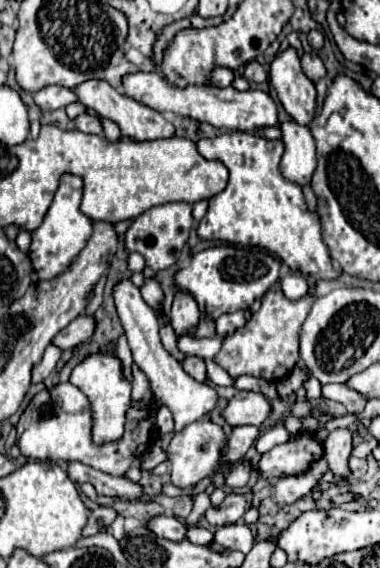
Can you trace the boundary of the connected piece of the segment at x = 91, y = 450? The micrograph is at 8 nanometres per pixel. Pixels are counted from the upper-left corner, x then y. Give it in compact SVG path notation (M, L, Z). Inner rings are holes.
M60 383L54 389L40 391L22 413L16 429L18 429L16 445L20 447L20 453L26 459L30 461L80 461L108 475L124 475L132 465L138 465L140 457L150 449L150 445L158 437L154 411L132 401L124 437L120 441L114 441L102 447L94 445L92 435L90 435L90 429L92 429L90 403L86 395L80 389L76 389L72 383Z

